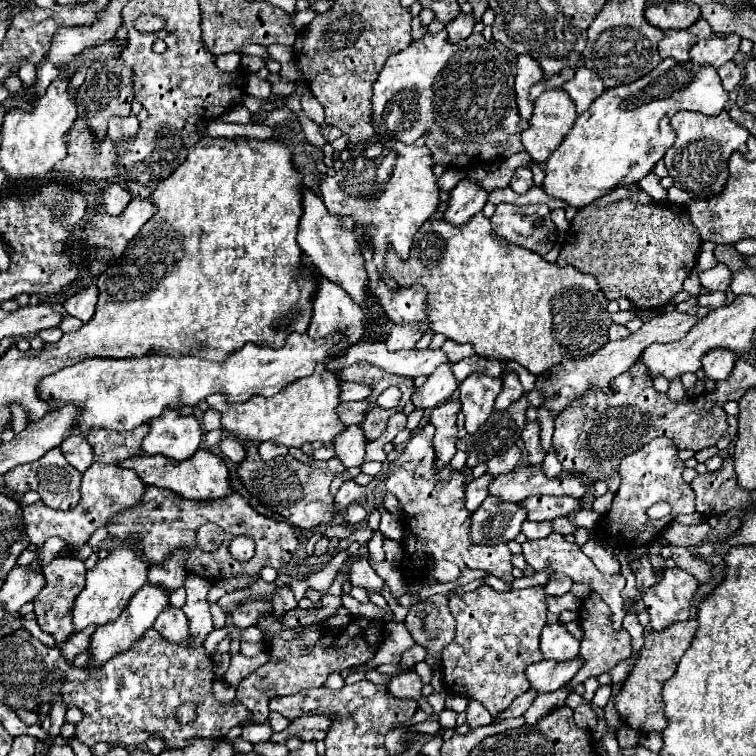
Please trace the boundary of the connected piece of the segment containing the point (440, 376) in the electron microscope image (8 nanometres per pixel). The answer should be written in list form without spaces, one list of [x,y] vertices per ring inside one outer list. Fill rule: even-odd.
[[[442,363],[428,377],[426,385],[414,391],[412,403],[416,409],[434,409],[440,403],[448,401],[456,389],[458,389],[458,381],[452,373],[452,363]]]

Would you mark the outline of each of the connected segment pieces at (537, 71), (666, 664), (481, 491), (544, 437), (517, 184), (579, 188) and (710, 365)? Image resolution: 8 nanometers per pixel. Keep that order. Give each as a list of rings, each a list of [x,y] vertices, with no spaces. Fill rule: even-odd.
[[[520,55],[516,63],[516,103],[518,103],[518,113],[522,119],[530,119],[532,115],[532,103],[528,101],[528,89],[542,81],[542,69],[530,55]]]
[[[696,619],[678,621],[662,631],[648,631],[644,635],[644,645],[640,649],[640,661],[630,671],[628,679],[624,681],[620,693],[614,697],[616,711],[620,713],[622,721],[632,727],[634,731],[648,733],[648,731],[662,731],[666,727],[666,717],[662,715],[662,685],[676,673],[676,665],[684,651],[690,647],[694,633],[698,629]]]
[[[482,475],[480,479],[474,479],[470,485],[466,485],[466,509],[470,513],[474,513],[478,509],[478,505],[488,497],[486,495],[486,485],[490,485],[490,479],[492,475]]]
[[[544,407],[538,409],[538,420],[541,427],[540,443],[543,449],[548,452],[552,449],[552,436],[555,429],[554,419],[550,415],[550,411]]]
[[[526,167],[516,169],[514,175],[512,175],[512,179],[510,179],[510,187],[516,193],[526,193],[532,187],[532,171],[526,169]]]
[[[662,59],[646,77],[630,85],[606,89],[582,115],[578,115],[572,131],[546,161],[546,179],[542,187],[548,195],[562,199],[576,209],[590,205],[594,199],[610,193],[616,187],[630,187],[644,179],[674,144],[676,134],[670,125],[670,117],[676,111],[686,109],[706,115],[718,115],[726,107],[726,103],[728,91],[724,89],[716,67],[698,65],[690,59],[684,63],[678,63],[676,59]]]
[[[710,351],[704,359],[702,359],[702,369],[706,373],[708,379],[712,381],[722,381],[726,379],[736,365],[736,355],[732,351]]]

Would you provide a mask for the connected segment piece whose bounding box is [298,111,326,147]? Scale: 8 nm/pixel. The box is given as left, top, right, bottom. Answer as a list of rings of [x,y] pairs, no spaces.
[[[298,111],[298,119],[302,121],[302,129],[304,129],[304,133],[306,133],[306,139],[308,139],[312,145],[316,145],[316,147],[324,147],[326,139],[324,139],[324,135],[322,135],[322,127],[316,125],[312,119],[308,119],[302,111]]]

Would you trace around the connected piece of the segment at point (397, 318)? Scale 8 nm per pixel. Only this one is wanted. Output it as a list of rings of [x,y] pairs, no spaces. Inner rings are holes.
[[[370,271],[368,279],[370,293],[380,299],[390,321],[398,325],[418,325],[422,333],[432,333],[432,323],[428,319],[428,295],[422,285],[414,285],[408,289],[398,287],[396,291],[392,291],[376,271]]]

